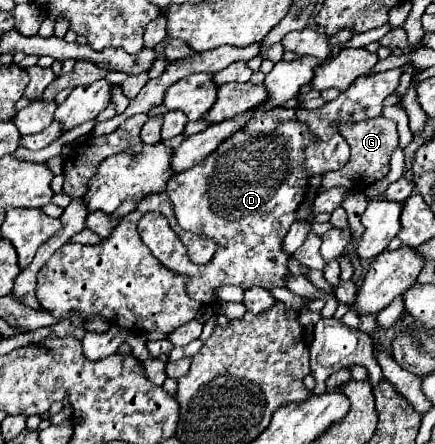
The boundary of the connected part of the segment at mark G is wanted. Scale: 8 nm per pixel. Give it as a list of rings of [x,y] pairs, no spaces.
[[[375,117],[359,123],[337,123],[337,131],[345,137],[351,147],[351,159],[339,171],[329,171],[323,175],[323,189],[345,187],[349,191],[363,191],[375,181],[383,179],[389,173],[389,159],[393,149],[398,147],[397,125],[385,117]]]

